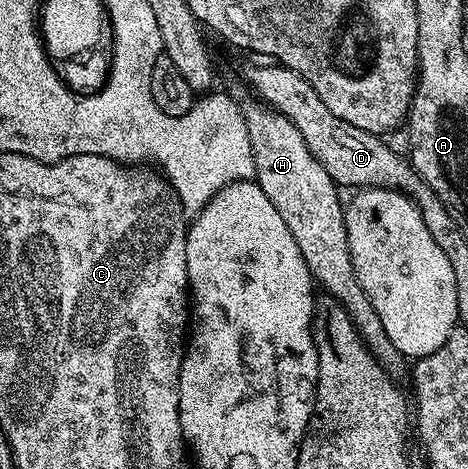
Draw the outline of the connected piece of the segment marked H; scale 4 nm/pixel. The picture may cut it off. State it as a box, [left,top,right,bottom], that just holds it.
[242,100,406,375]

